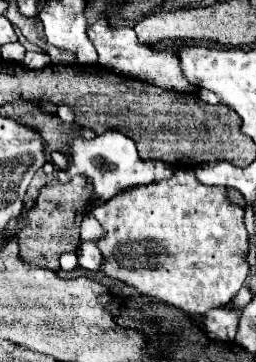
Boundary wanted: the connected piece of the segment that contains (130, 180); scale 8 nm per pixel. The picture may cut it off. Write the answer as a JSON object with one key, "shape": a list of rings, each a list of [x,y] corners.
{"shape":[[[107,130],[91,140],[73,140],[71,142],[71,150],[69,150],[69,156],[71,156],[71,162],[69,162],[69,172],[71,174],[85,174],[85,176],[91,176],[93,180],[93,200],[89,200],[89,204],[85,206],[85,216],[83,216],[83,222],[81,222],[81,242],[89,242],[93,238],[99,238],[103,234],[101,230],[101,224],[97,222],[95,216],[93,216],[93,210],[107,202],[109,198],[113,198],[115,194],[131,188],[131,186],[137,186],[137,184],[151,184],[151,182],[157,182],[157,180],[165,180],[169,176],[173,176],[173,168],[169,164],[163,164],[163,162],[153,162],[153,160],[147,160],[143,162],[137,154],[137,148],[135,148],[135,142],[121,134],[121,132],[115,132],[115,130]]]}

